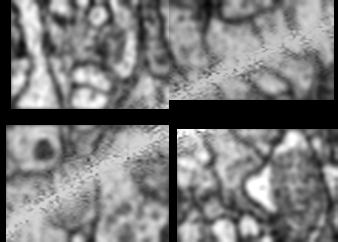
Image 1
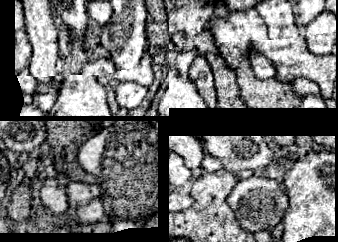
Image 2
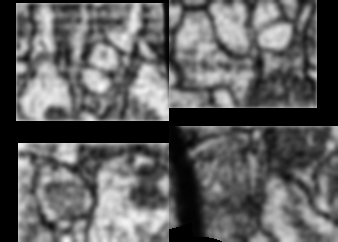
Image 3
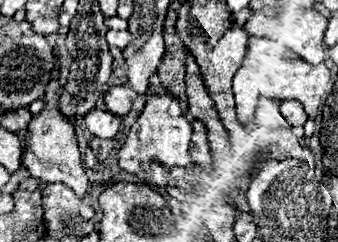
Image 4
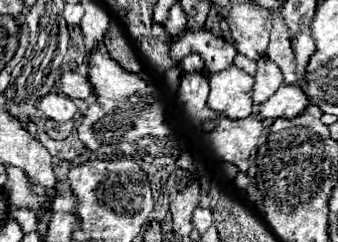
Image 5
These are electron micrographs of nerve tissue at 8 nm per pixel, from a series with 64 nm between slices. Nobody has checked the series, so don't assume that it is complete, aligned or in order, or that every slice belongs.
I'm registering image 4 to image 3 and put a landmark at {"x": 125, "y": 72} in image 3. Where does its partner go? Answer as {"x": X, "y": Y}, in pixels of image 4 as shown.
{"x": 134, "y": 116}

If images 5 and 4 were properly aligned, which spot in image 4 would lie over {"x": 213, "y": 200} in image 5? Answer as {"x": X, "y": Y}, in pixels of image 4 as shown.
{"x": 253, "y": 213}

